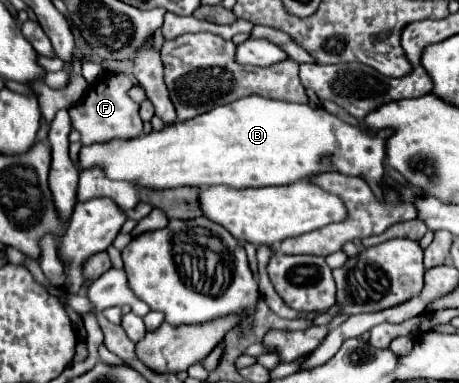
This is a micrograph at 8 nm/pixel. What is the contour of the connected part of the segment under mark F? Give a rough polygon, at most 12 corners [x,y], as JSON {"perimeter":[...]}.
{"perimeter":[[110,70],[70,108],[82,144],[142,134],[132,80]]}

